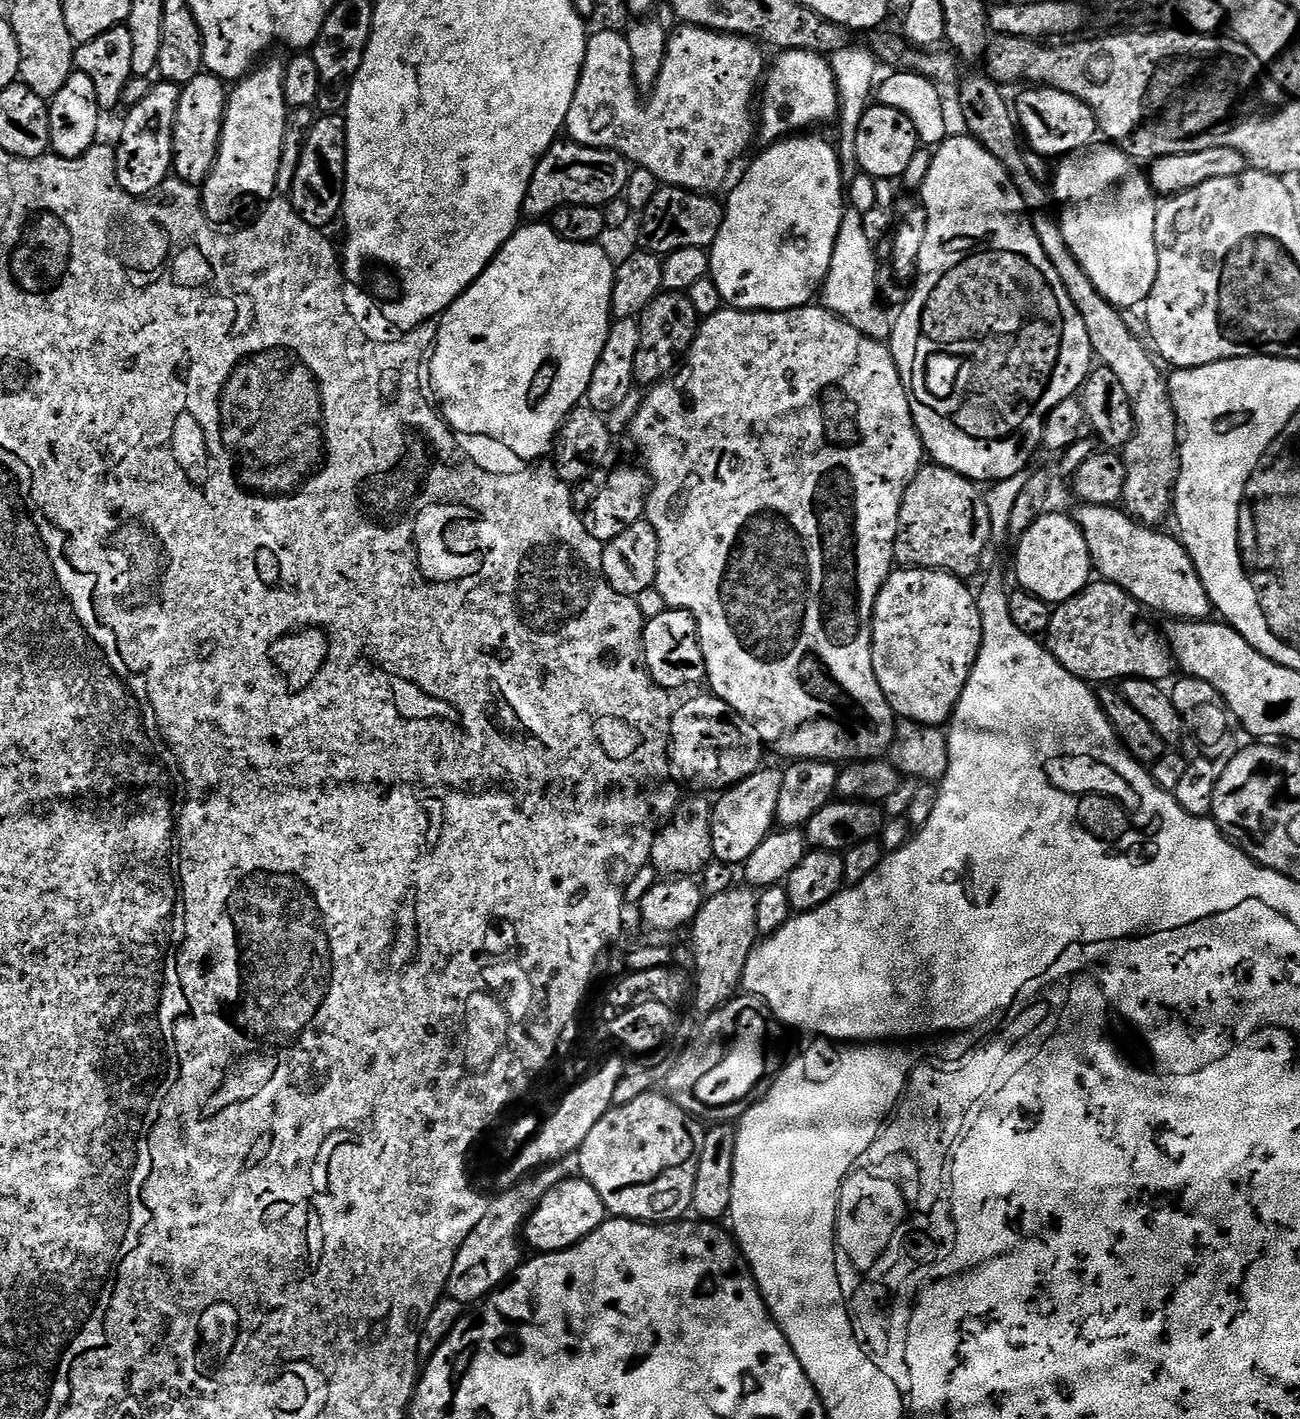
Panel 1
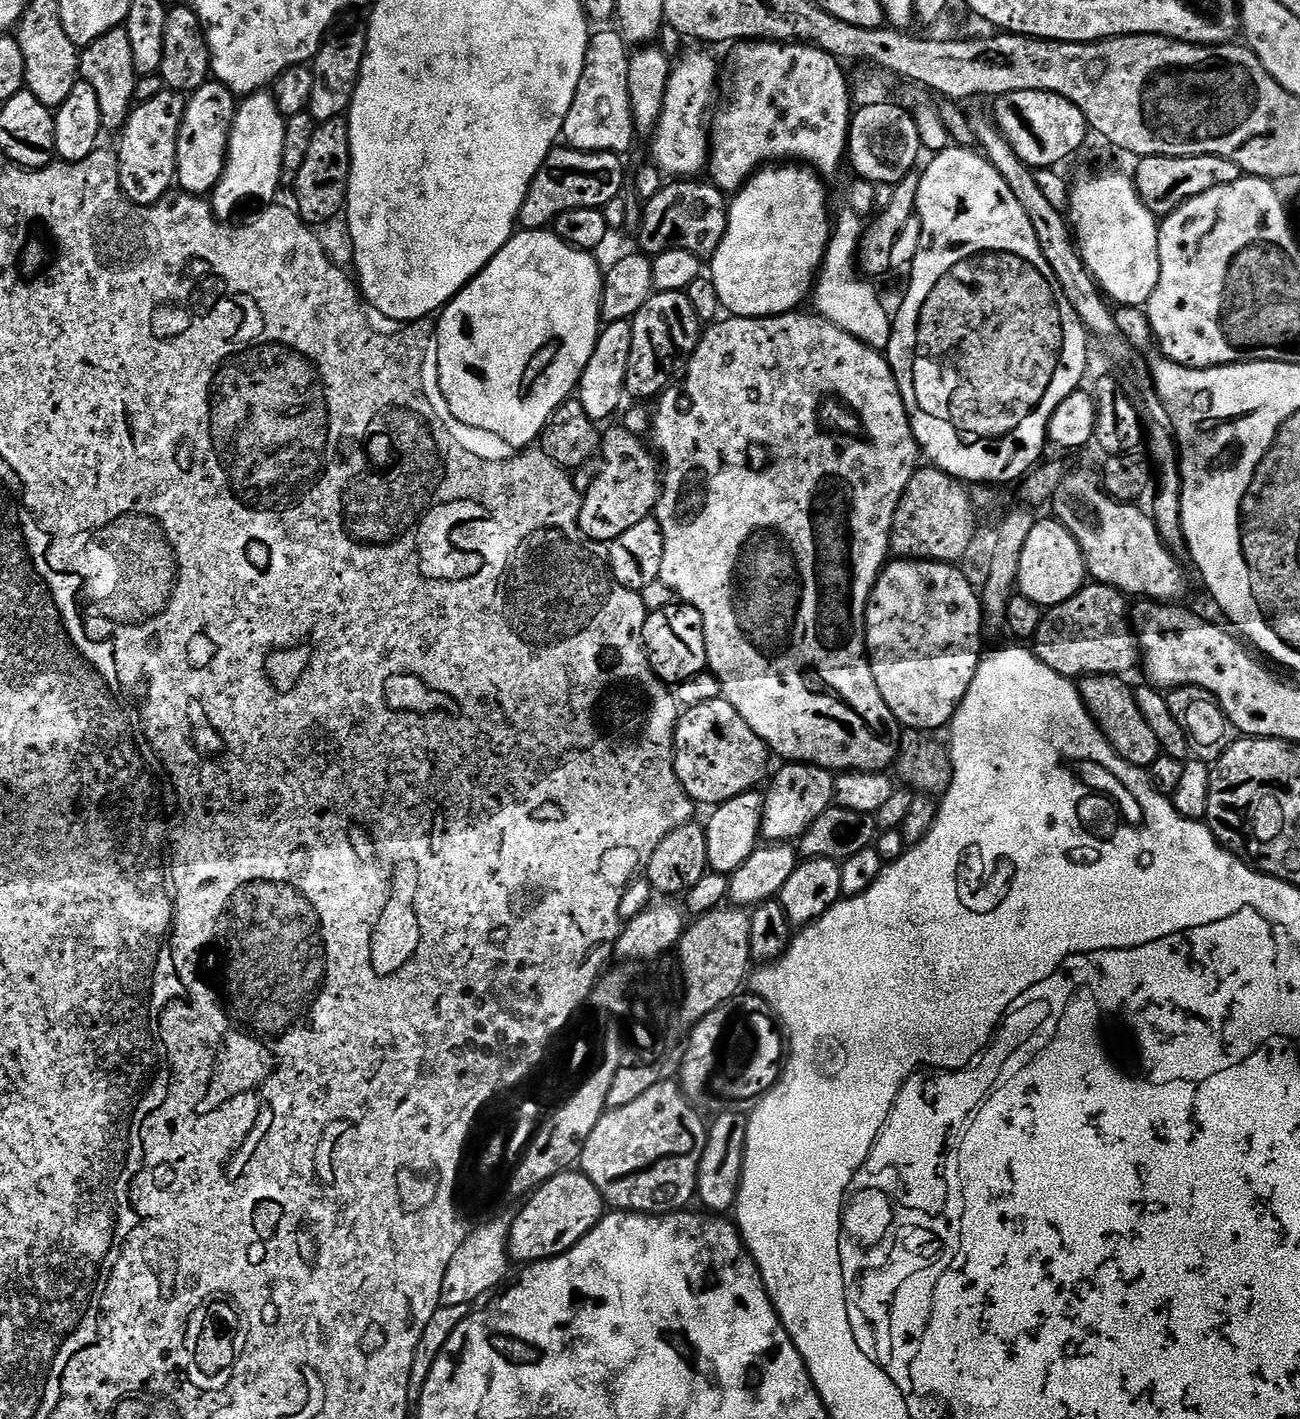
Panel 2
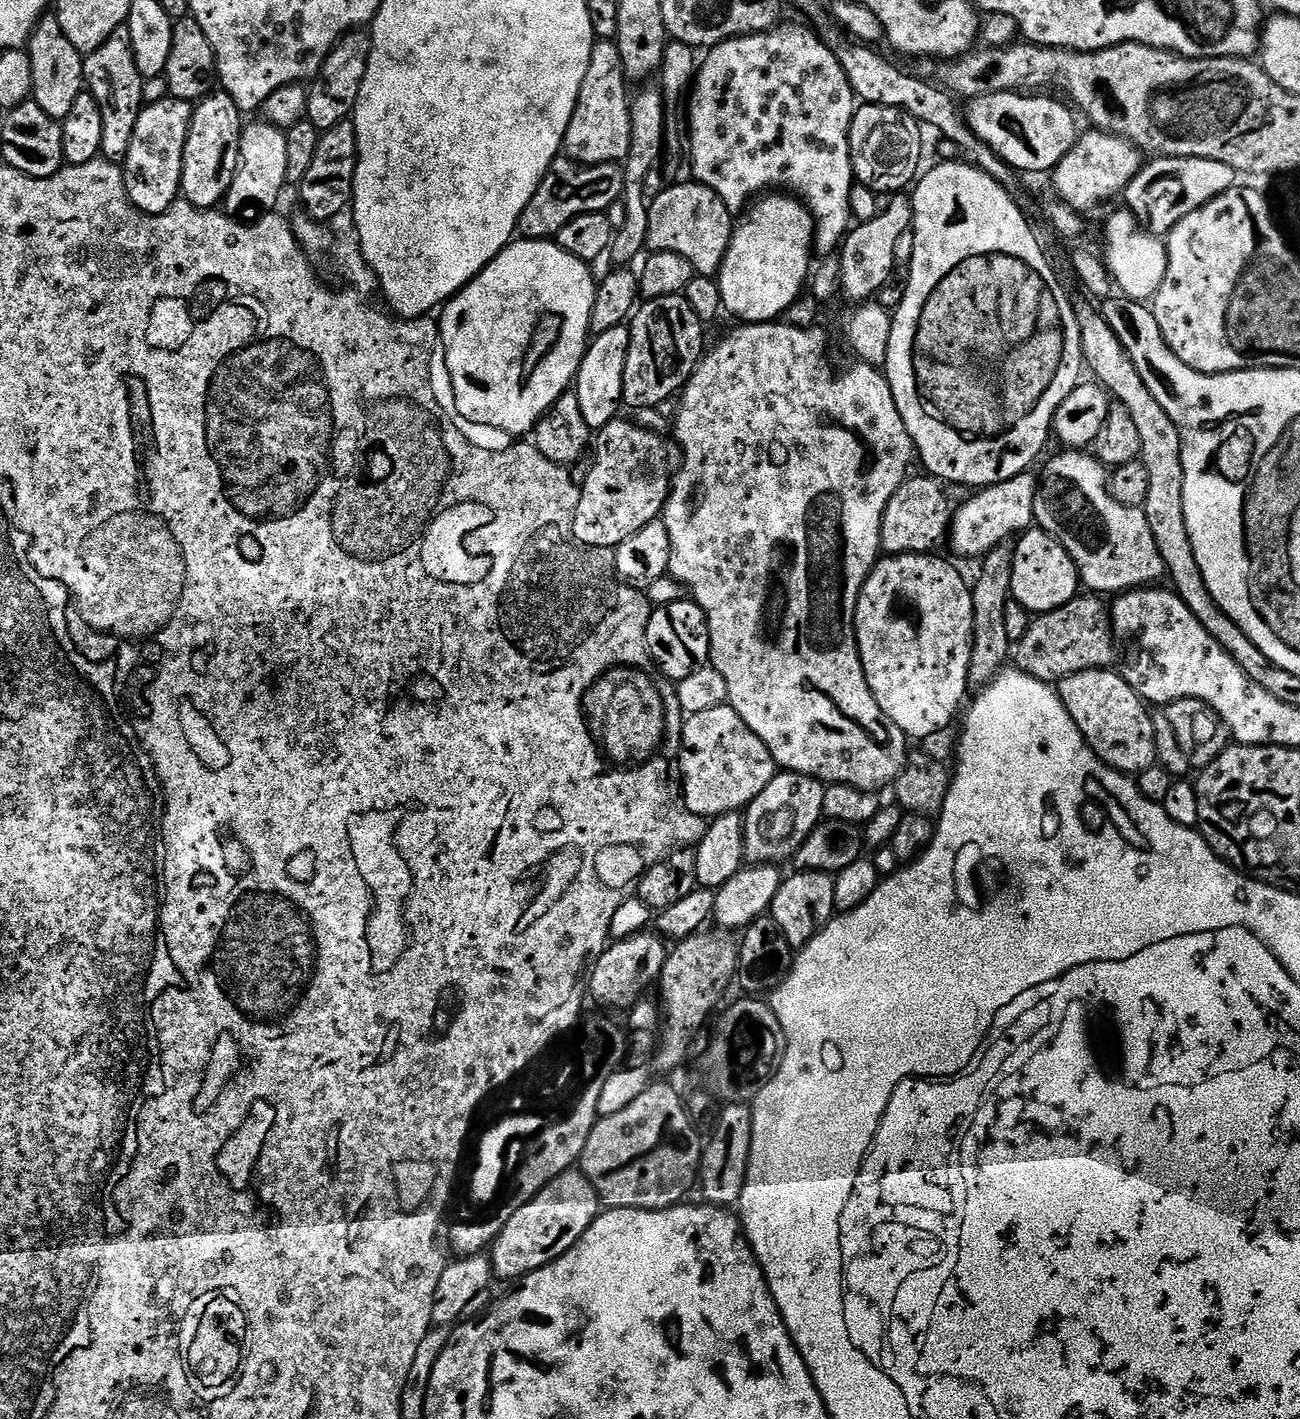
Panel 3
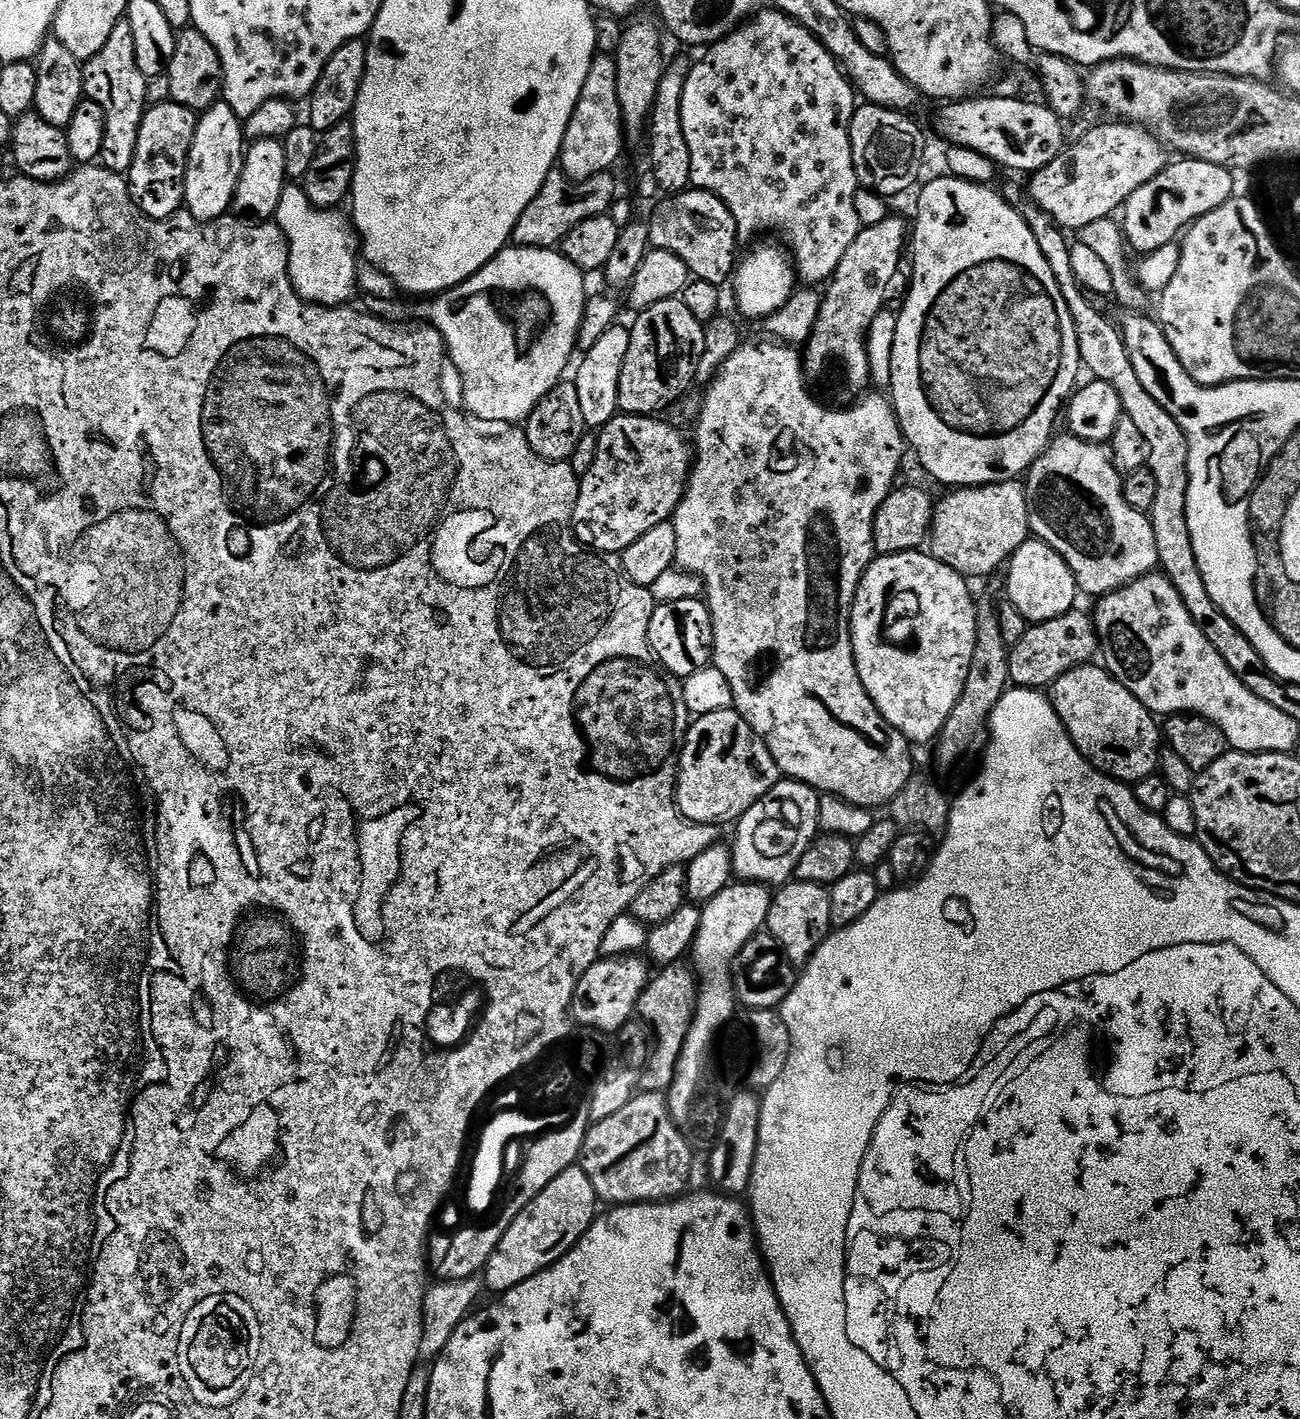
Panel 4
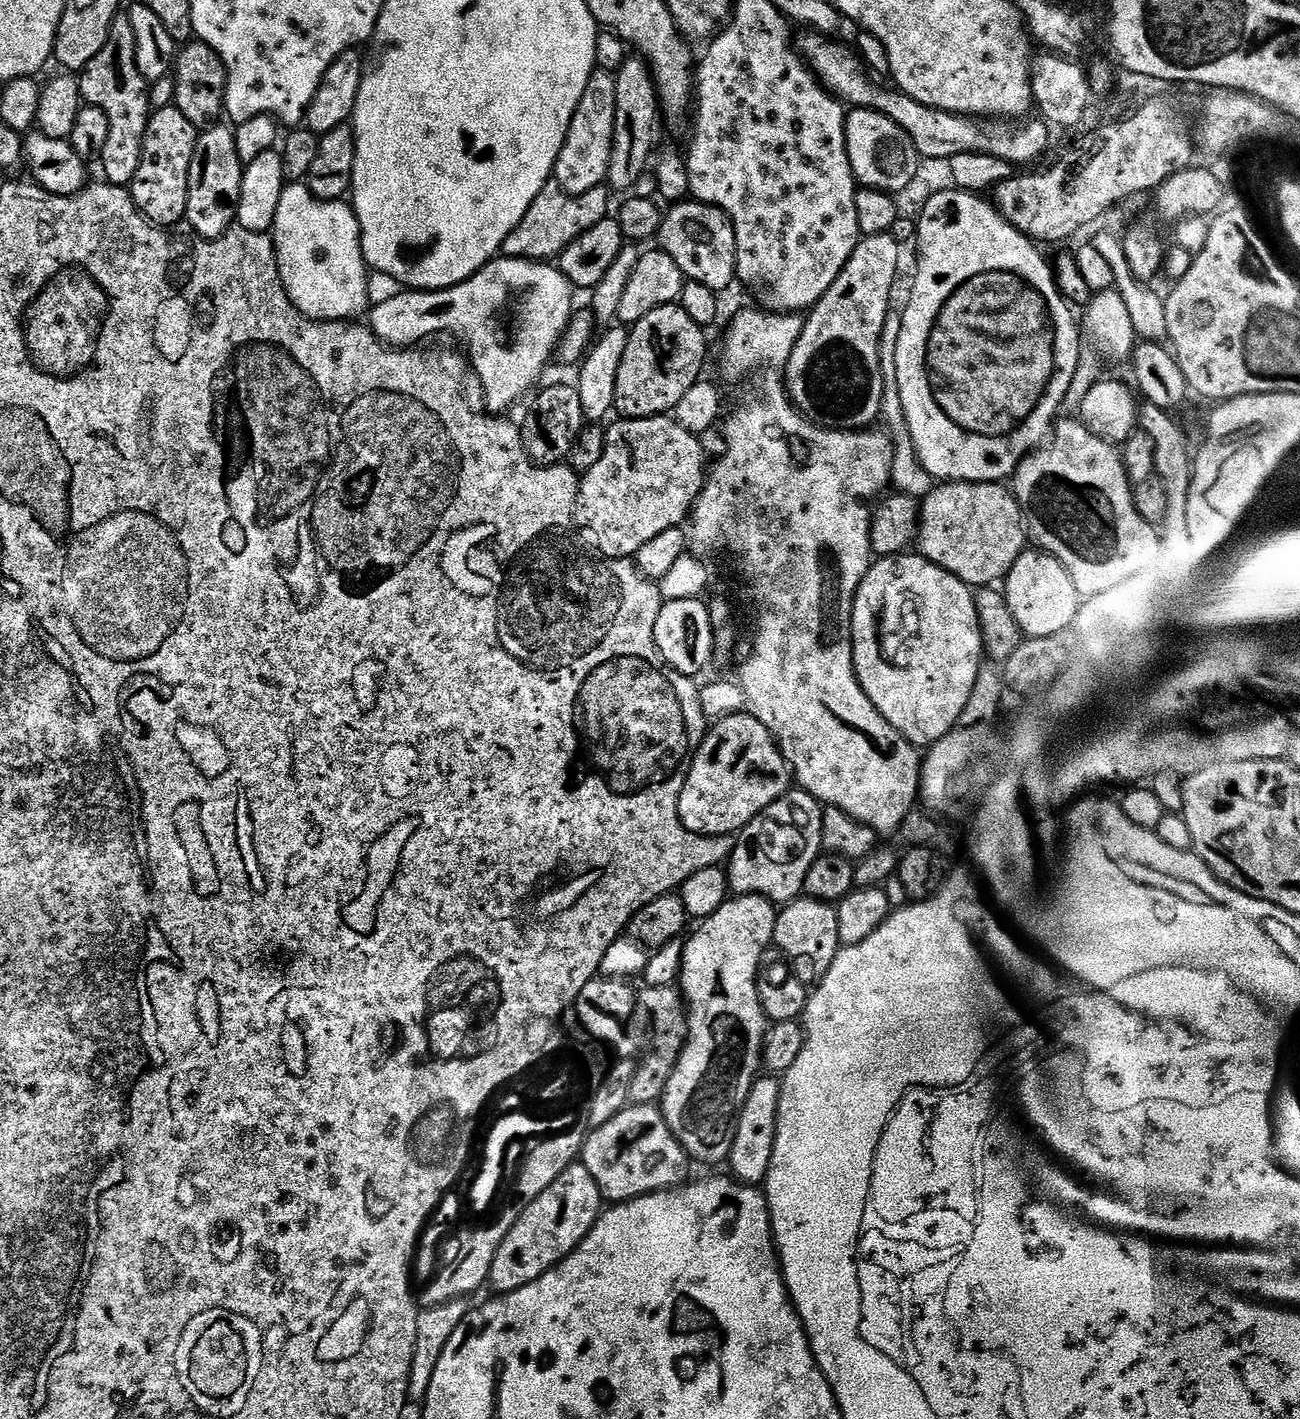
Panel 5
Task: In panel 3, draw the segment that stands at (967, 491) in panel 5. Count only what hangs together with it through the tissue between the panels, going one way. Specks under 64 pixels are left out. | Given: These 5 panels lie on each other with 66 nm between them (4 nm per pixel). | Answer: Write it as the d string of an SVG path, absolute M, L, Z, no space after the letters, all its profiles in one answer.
M1026 471L1006 482L989 485L975 493L953 513L950 525L950 544L953 550L964 558L982 558L998 545L1005 543L1010 534L1022 534L1033 525L1034 494L1039 488L1039 475Z

